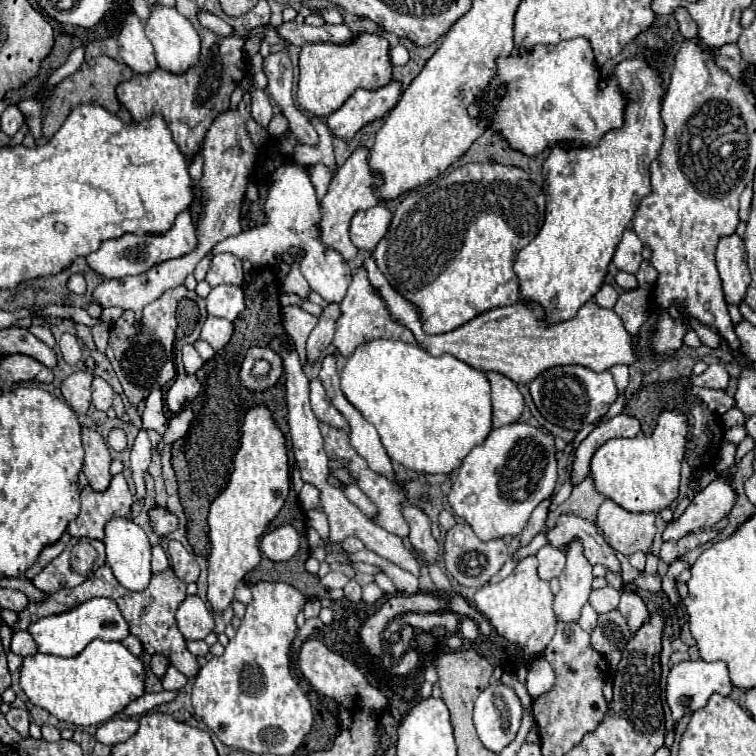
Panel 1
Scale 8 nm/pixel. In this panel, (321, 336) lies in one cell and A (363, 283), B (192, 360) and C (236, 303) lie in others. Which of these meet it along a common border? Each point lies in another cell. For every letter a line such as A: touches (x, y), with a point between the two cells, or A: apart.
A: touches (336, 321)
B: apart
C: apart

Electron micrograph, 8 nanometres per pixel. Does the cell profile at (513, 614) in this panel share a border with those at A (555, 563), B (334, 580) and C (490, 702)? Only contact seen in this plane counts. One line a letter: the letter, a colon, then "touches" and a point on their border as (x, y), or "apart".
A: touches (537, 570)
B: apart
C: apart

